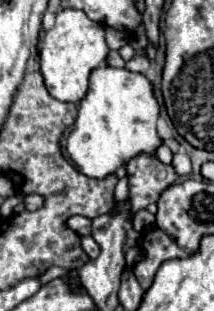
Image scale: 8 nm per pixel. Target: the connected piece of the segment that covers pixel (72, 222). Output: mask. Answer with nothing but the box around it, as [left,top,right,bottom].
[65,216,91,236]

